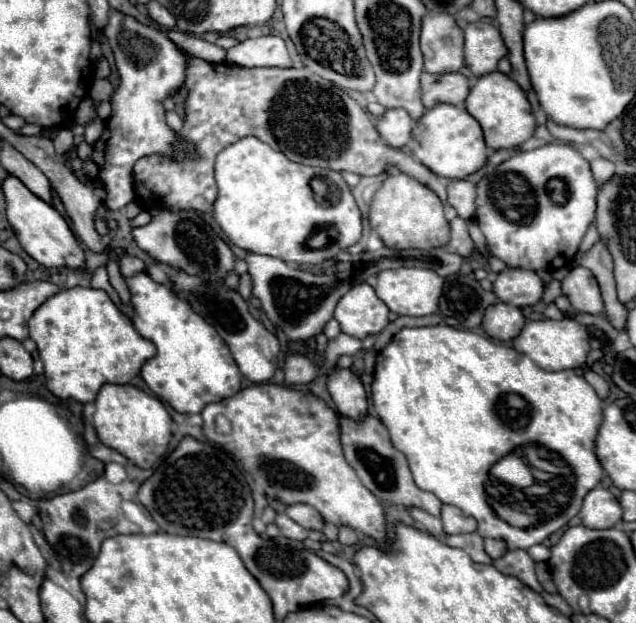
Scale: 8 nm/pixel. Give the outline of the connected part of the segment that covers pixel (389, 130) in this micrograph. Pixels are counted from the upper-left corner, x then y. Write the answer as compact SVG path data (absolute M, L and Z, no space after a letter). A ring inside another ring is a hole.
M386 109L384 115L378 117L376 121L376 129L380 133L380 137L390 145L390 147L406 147L410 137L412 137L412 127L414 127L414 119L402 111L402 109Z

